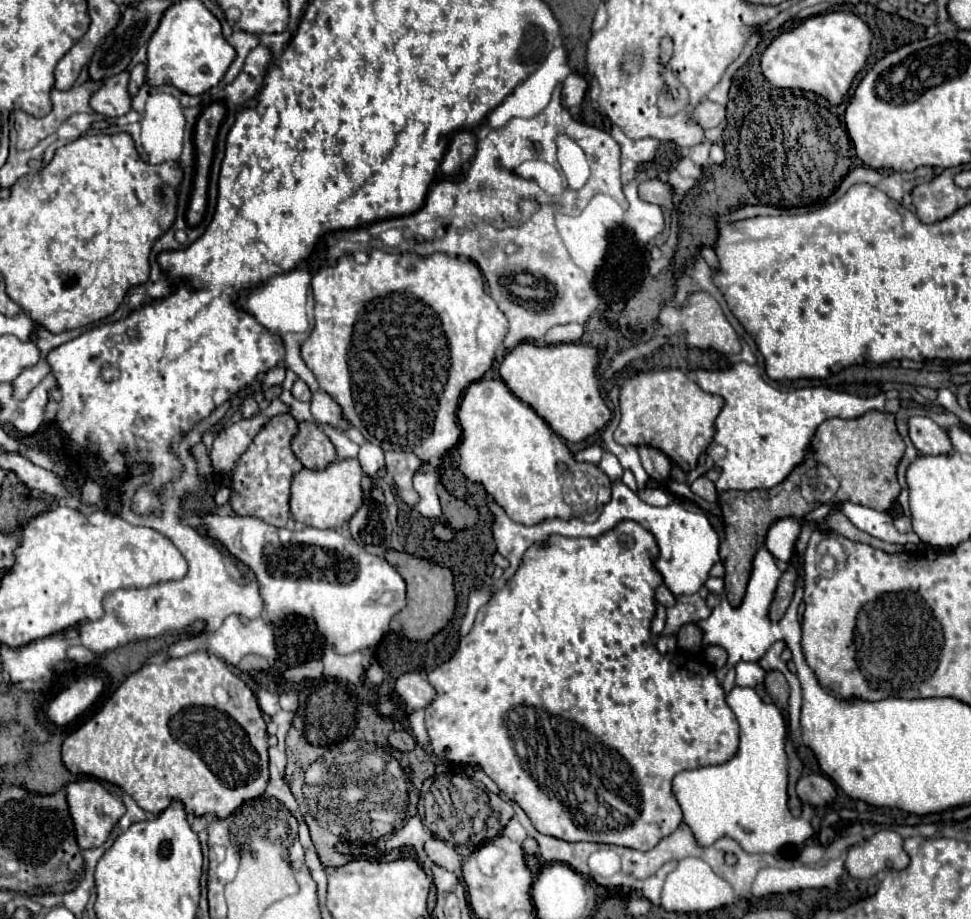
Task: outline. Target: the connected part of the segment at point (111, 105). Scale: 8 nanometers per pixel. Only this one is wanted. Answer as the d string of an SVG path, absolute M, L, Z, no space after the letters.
M123 71L119 75L113 75L107 79L93 95L91 95L91 107L95 113L107 115L107 117L121 117L131 111L131 97L127 93L129 73Z

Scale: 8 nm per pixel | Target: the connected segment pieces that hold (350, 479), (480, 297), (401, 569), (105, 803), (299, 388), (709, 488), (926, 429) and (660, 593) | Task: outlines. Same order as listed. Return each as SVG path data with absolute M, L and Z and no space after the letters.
M357 459L335 461L323 471L303 469L293 477L291 485L291 513L295 521L301 521L309 527L341 527L345 525L361 507L363 491L361 491L363 469Z
M375 249L365 265L357 265L357 263L353 263L351 255L345 255L337 261L337 265L319 269L313 275L311 287L313 287L313 295L315 295L315 309L313 309L315 329L301 345L301 355L303 355L305 365L313 371L319 387L325 393L329 393L343 407L343 413L353 423L353 427L357 427L369 443L379 445L381 449L411 451L423 463L427 463L431 459L440 459L451 447L455 447L461 437L461 427L457 425L457 409L459 409L461 393L465 391L467 385L479 381L489 371L489 367L495 359L495 351L507 335L507 319L497 309L497 303L491 299L491 295L485 293L483 275L481 275L479 267L473 261L461 261L459 257L449 257L445 253L433 253L431 257L421 259L411 253L399 255L399 253L385 253L385 251Z
M387 551L385 559L389 565L397 569L397 573L405 579L407 583L407 605L403 611L397 613L395 621L397 625L391 623L393 631L399 633L401 637L407 637L409 641L417 643L427 643L435 633L439 633L453 617L455 611L455 589L453 589L453 573L449 569L441 569L439 565L411 557L407 553L399 551Z
M81 779L75 783L69 783L65 787L67 801L69 801L69 813L77 831L77 843L81 849L101 847L107 839L115 823L125 815L125 805L119 797L111 795L99 781L95 779Z
M297 379L297 381L295 381L295 385L293 385L291 393L293 393L293 397L295 397L295 399L299 399L299 401L311 401L311 391L309 391L309 387L307 387L301 379Z
M707 477L695 479L695 481L691 483L691 491L693 491L695 495L707 499L707 501L713 501L713 499L715 499L715 485L713 485L713 481L709 481Z
M929 417L909 419L909 437L921 455L951 455L953 445L945 429Z
M659 585L659 587L655 589L655 601L661 603L661 605L665 605L665 607L675 605L675 597L673 597L673 593L671 593L665 585Z

